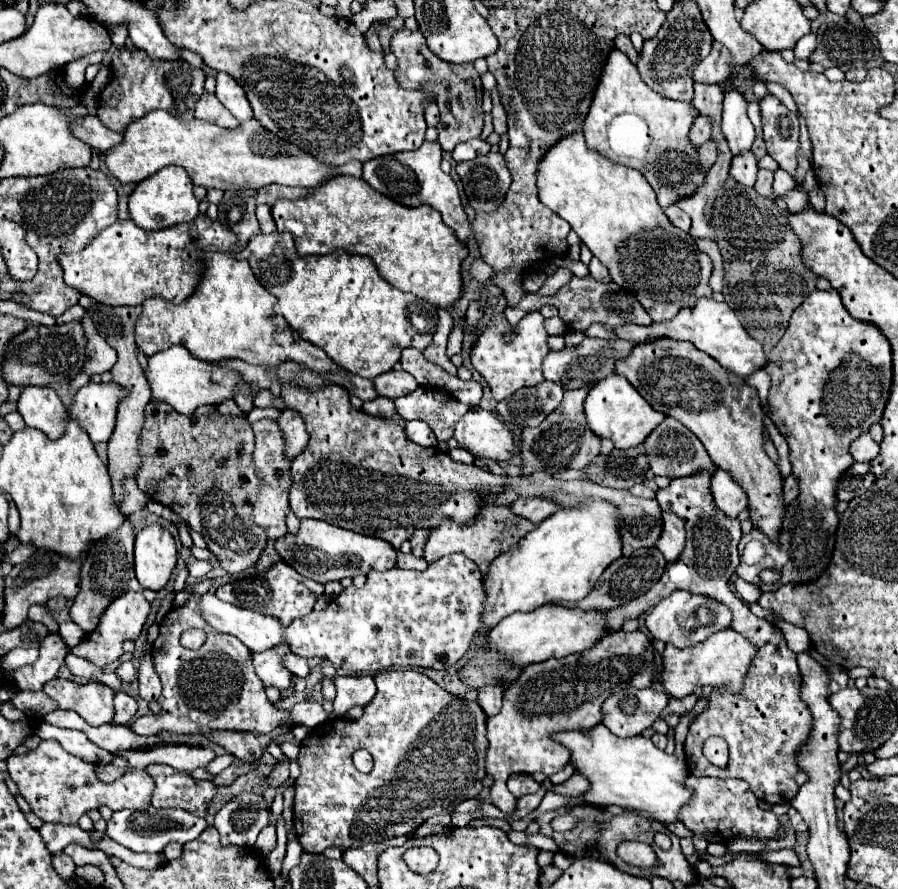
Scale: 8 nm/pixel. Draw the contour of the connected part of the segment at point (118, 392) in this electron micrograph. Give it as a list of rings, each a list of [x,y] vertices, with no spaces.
[[[88,382],[76,392],[68,412],[88,432],[92,442],[108,442],[116,426],[118,406],[126,396],[128,390],[114,382]]]

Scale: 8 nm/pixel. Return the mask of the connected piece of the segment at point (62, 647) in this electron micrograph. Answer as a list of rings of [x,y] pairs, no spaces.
[[[50,634],[40,646],[40,656],[34,664],[24,666],[4,678],[6,684],[16,686],[18,690],[42,690],[42,686],[58,676],[60,666],[64,664],[66,654],[70,652],[68,644],[60,634]]]

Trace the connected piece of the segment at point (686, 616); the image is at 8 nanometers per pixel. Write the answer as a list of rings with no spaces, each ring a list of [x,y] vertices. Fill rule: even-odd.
[[[678,590],[678,592],[672,592],[668,598],[664,598],[660,604],[656,604],[650,610],[650,614],[646,616],[646,626],[654,638],[666,644],[674,644],[676,648],[688,648],[688,646],[704,642],[714,632],[730,628],[732,612],[726,604],[718,600],[710,600],[708,596],[702,596],[702,594]]]

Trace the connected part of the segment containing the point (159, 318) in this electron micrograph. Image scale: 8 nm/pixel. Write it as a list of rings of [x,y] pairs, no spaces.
[[[214,252],[214,256],[206,254],[206,272],[194,290],[190,298],[186,298],[180,304],[172,304],[160,298],[150,298],[142,304],[142,316],[136,326],[136,344],[138,350],[150,358],[156,352],[162,352],[164,348],[170,348],[174,344],[184,344],[194,356],[200,356],[202,360],[232,360],[234,358],[244,360],[248,364],[268,366],[274,368],[276,364],[284,360],[296,360],[296,354],[300,354],[300,364],[304,364],[310,370],[316,372],[328,372],[328,368],[340,368],[336,366],[320,348],[304,342],[284,320],[284,316],[274,314],[272,306],[276,304],[276,296],[268,294],[268,290],[256,280],[256,276],[250,270],[250,264],[246,260],[236,260],[232,254]]]

